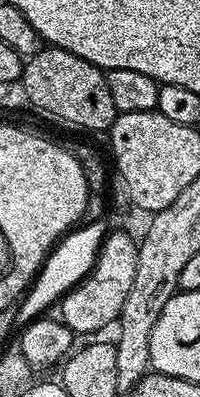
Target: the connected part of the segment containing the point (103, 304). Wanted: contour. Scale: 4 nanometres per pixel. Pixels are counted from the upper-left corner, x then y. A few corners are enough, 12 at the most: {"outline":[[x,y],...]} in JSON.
{"outline":[[109,233],[59,299],[73,335],[115,323],[134,288],[137,239]]}

